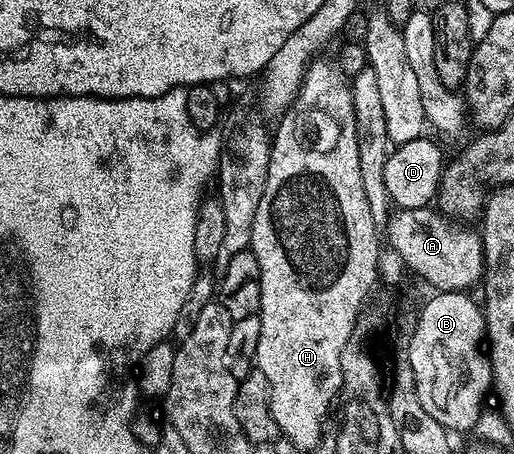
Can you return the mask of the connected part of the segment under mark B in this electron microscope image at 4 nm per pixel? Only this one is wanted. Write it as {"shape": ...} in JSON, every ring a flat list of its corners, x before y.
{"shape":[[437,292,424,305,420,305,417,313,415,334,409,343,409,361,411,371,415,374,415,387,419,390,419,402,423,402,423,410,435,418,450,433,472,433,486,407,485,395,490,395,493,388,493,368,489,365,489,357,483,347,485,335,485,313,482,305,477,304,465,292]]}

